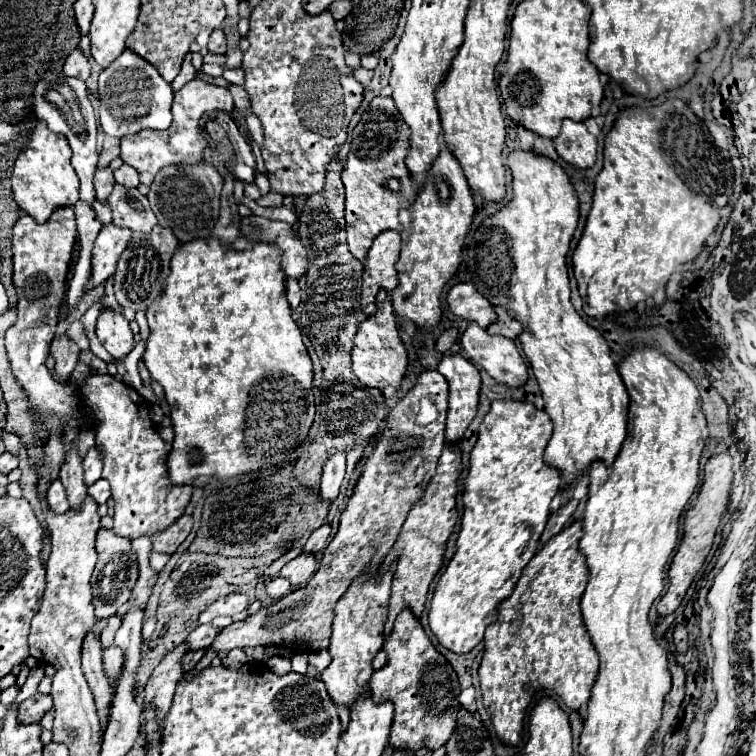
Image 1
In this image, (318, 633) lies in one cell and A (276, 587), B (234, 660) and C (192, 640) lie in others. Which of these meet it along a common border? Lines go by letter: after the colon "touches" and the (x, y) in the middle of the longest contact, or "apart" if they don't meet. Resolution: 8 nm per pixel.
A: touches (281, 598)
B: touches (233, 649)
C: touches (212, 640)

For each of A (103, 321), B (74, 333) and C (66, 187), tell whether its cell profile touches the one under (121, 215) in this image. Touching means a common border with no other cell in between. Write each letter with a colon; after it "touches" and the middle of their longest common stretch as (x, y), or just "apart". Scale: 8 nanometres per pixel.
A: apart
B: apart
C: apart

